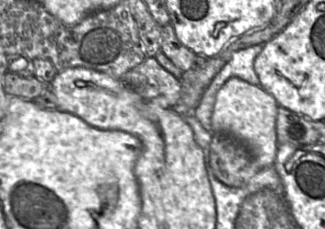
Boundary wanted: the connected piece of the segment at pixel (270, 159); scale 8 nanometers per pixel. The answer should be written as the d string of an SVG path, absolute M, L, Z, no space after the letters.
M232 77L217 93L210 132L228 134L245 144L259 168L273 166L279 146L276 133L278 108L279 104L276 99L264 88Z

